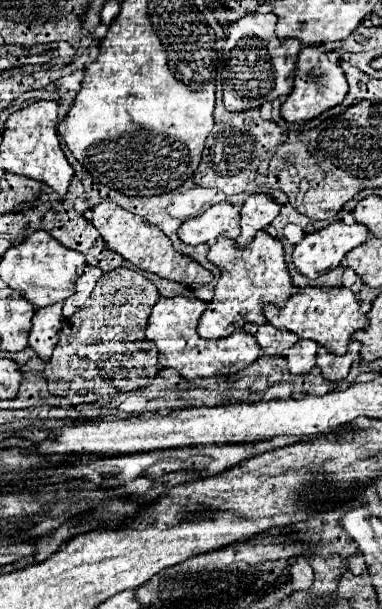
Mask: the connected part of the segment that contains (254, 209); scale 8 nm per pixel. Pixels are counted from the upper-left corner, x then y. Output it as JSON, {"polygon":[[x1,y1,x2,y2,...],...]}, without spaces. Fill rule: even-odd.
{"polygon":[[251,194,247,196,241,208,241,236,237,242,247,246,259,230,265,230,273,218,279,214,279,204,269,194]]}

